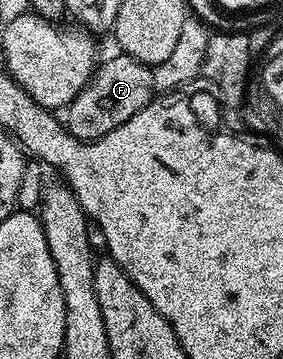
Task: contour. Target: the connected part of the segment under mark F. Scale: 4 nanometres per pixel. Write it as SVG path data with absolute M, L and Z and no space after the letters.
M116 54L94 70L89 84L73 98L64 112L63 122L77 139L102 139L111 133L111 129L119 129L123 121L131 121L131 117L135 117L135 113L139 113L139 109L143 109L155 97L153 67L135 61L135 57L130 55Z

